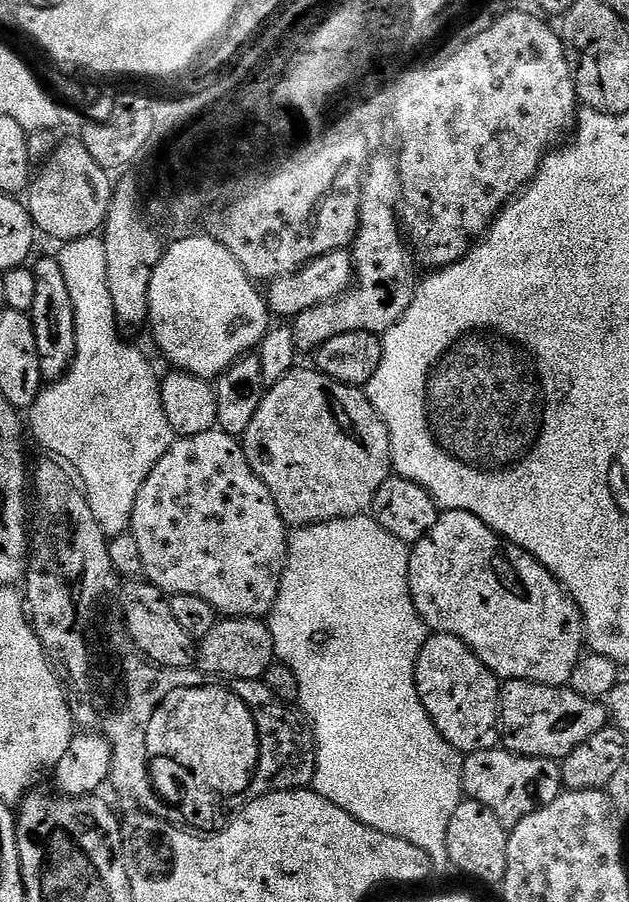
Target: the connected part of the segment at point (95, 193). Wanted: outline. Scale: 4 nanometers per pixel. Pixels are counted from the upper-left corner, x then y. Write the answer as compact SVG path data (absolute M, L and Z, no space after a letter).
M73 138L64 144L58 145L50 160L47 162L40 178L33 181L28 192L29 216L32 217L32 223L37 231L58 241L70 242L69 244L79 243L82 238L86 238L94 233L96 235L103 229L107 223L109 206L112 203L112 194L114 186L110 184L109 173L94 160L89 154L83 141Z

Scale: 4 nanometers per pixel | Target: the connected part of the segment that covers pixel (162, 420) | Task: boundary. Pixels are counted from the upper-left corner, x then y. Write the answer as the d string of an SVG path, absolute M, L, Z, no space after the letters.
M84 246L73 247L73 252L59 257L66 290L69 291L70 302L74 306L76 361L72 364L72 371L59 385L61 388L56 401L37 418L36 440L48 451L45 453L49 457L55 458L74 473L79 487L88 499L94 522L98 522L105 537L123 537L131 529L134 506L142 486L147 482L148 475L156 469L160 459L173 447L174 437L164 413L162 384L160 388L155 370L130 345L120 341L122 333L116 327L114 300L110 298L110 286L106 284L103 247L82 247Z

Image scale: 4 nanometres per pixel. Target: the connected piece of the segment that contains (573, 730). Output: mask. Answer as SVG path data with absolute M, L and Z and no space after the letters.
M509 680L500 688L498 732L503 747L514 756L529 761L563 761L582 742L601 735L607 724L610 724L607 707L582 698L571 687L545 688L542 684L527 684L524 680Z

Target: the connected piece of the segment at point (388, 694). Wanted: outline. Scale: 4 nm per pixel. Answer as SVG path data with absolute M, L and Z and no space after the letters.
M371 515L349 516L347 520L329 520L326 524L313 524L291 533L288 542L288 559L284 569L284 577L280 579L280 593L276 605L272 607L272 644L276 647L275 659L294 674L298 693L298 708L308 715L311 735L314 737L316 749L316 774L314 790L324 800L340 808L357 823L380 832L383 836L392 836L395 840L404 840L421 848L433 861L443 861L446 856L444 843L450 830L450 818L462 806L462 776L454 765L448 761L450 749L448 743L438 734L432 725L428 712L420 702L416 690L416 663L420 651L424 648L426 625L416 613L416 607L408 585L408 562L401 545L396 543L381 530Z

